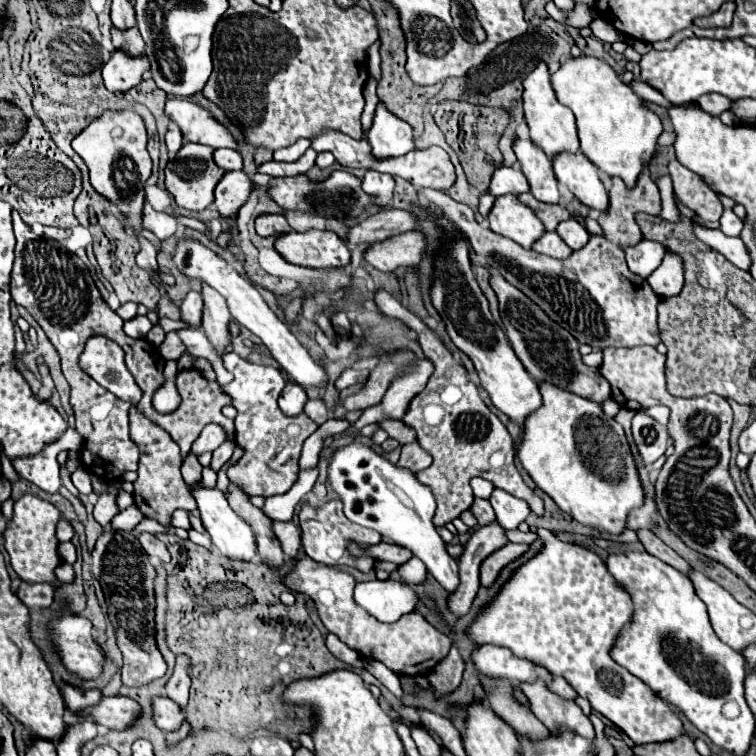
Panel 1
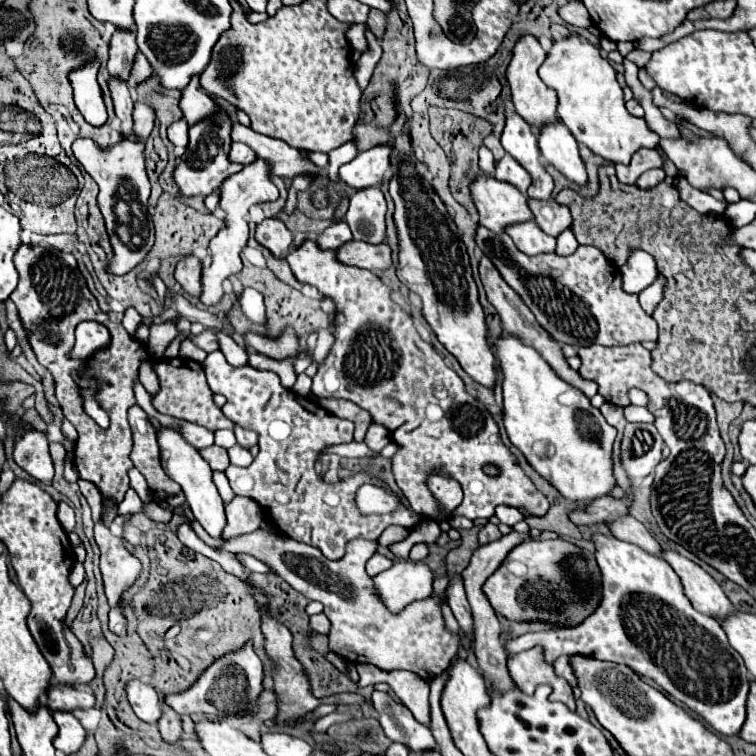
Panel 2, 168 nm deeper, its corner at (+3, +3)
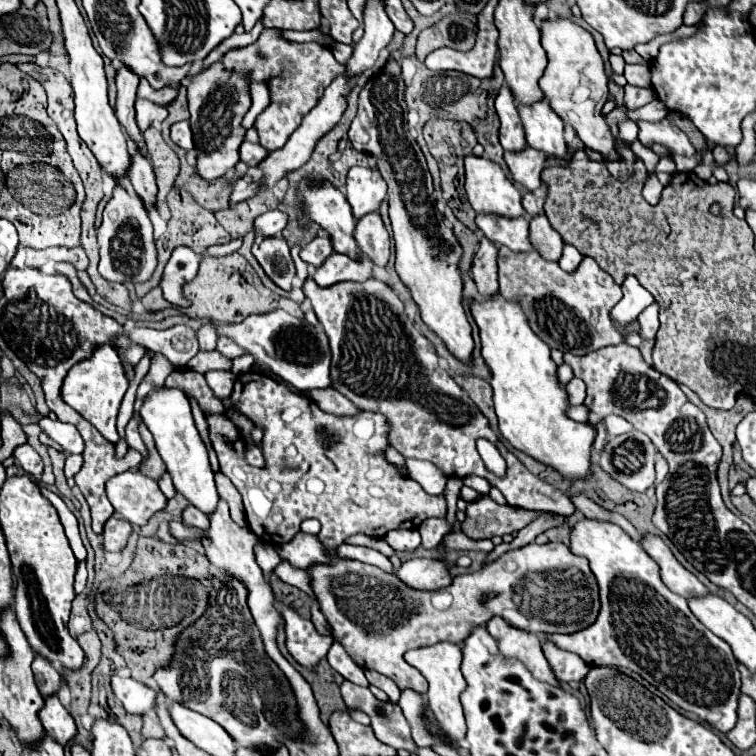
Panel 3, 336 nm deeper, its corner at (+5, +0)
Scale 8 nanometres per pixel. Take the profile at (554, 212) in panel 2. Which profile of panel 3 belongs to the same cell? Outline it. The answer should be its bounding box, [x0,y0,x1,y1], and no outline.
[529,215,563,261]

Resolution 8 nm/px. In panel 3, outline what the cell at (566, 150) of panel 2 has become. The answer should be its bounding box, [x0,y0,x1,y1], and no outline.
[517,99,567,155]

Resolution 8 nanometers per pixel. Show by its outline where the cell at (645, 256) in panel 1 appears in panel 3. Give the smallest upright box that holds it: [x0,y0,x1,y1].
[611,275,653,347]

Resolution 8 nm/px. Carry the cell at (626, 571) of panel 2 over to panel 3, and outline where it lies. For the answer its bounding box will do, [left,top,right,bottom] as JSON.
[543,517,741,733]

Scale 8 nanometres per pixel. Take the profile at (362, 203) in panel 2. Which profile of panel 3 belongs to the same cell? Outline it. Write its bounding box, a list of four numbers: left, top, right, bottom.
[355,213,391,267]

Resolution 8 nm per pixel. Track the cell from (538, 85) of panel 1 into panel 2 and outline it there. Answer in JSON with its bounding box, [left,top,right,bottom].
[507,36,559,130]

